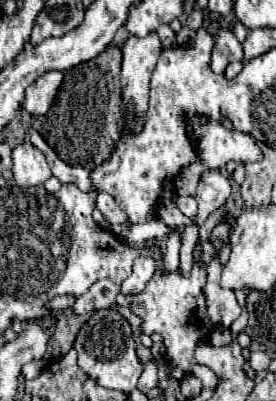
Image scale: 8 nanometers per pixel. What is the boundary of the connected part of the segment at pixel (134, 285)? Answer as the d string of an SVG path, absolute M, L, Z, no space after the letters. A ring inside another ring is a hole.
M139 256L135 262L133 262L133 272L127 280L123 280L121 284L121 294L131 294L131 292L139 292L143 290L145 282L153 276L157 264L153 258L149 256Z

